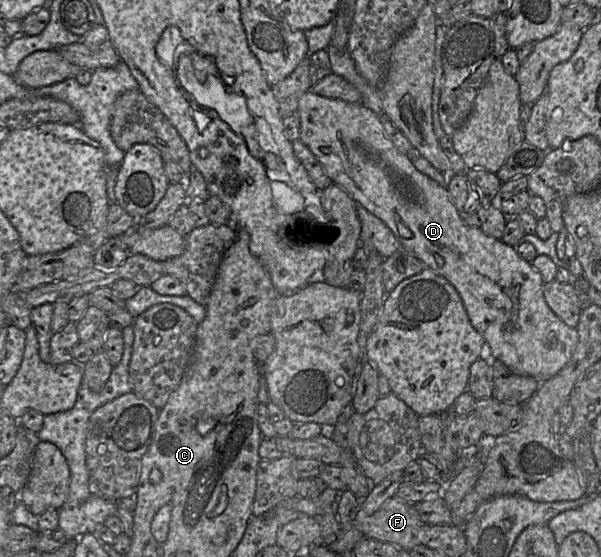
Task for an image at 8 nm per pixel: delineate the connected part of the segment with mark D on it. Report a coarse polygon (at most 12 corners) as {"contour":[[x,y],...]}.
{"contour":[[311,91],[299,139],[447,279],[488,358],[544,382],[578,342],[516,247],[469,226],[379,115]]}

